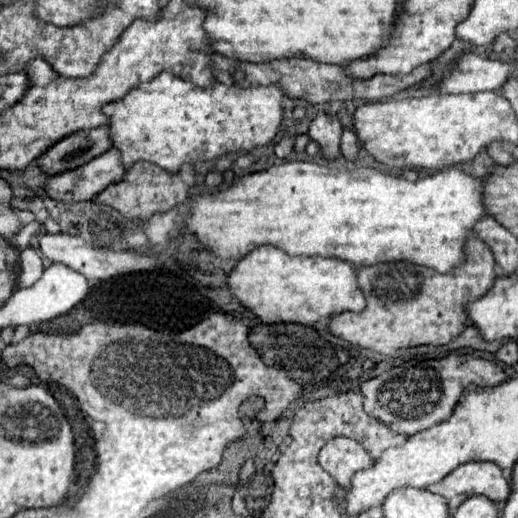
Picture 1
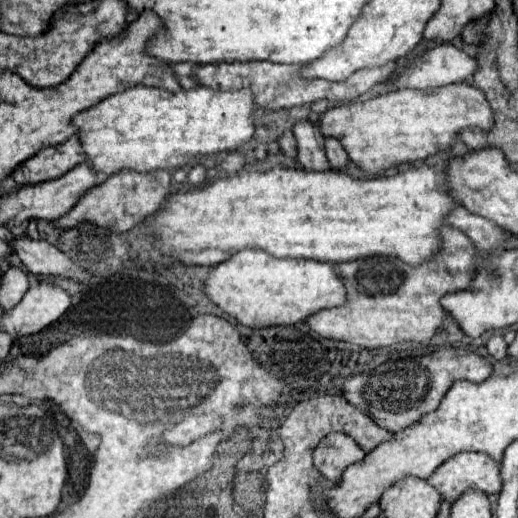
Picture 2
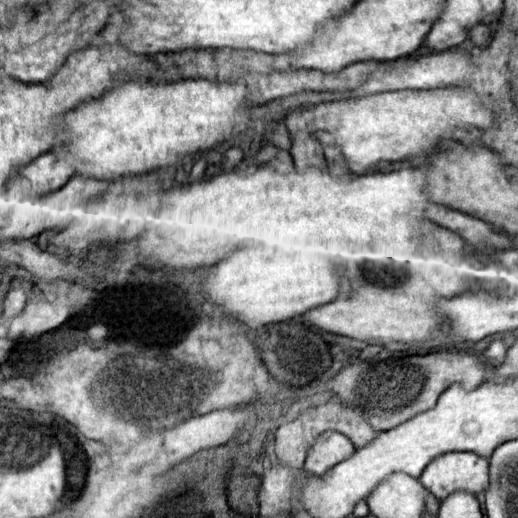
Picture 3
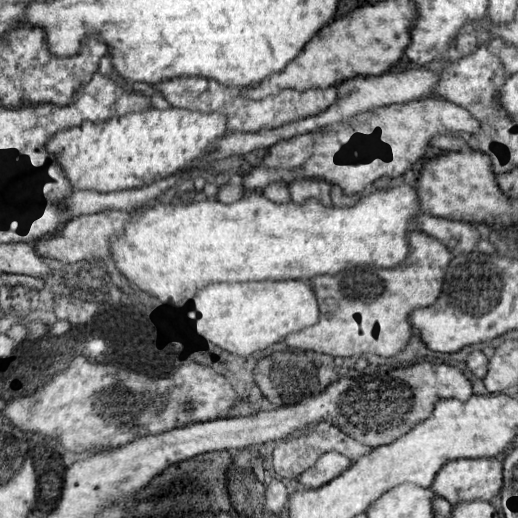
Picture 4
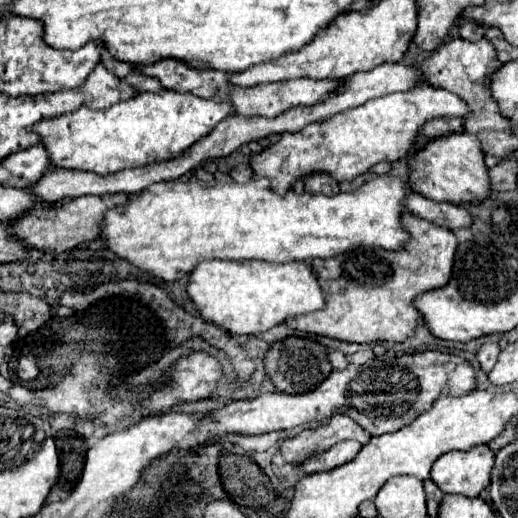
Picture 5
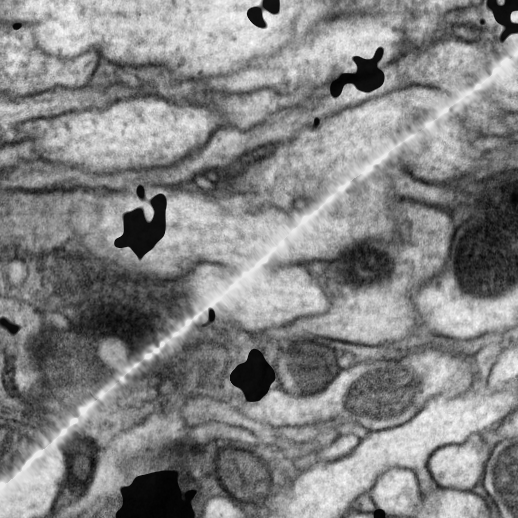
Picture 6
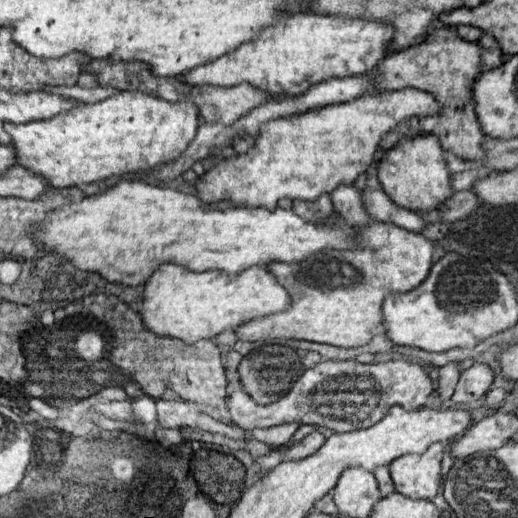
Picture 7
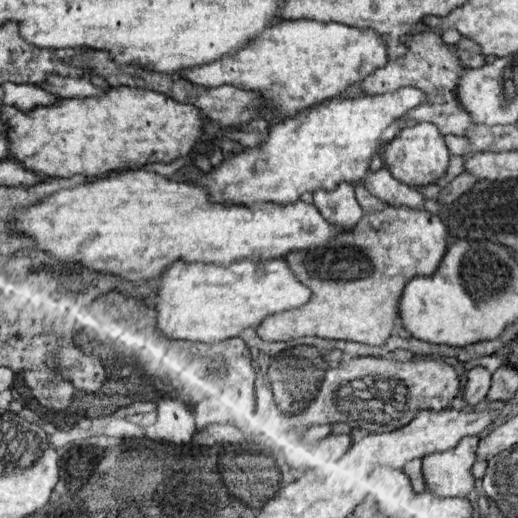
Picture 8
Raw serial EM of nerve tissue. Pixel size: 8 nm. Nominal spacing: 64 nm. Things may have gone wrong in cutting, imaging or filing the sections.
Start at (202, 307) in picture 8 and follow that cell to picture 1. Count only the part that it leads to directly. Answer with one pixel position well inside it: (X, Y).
(278, 289)

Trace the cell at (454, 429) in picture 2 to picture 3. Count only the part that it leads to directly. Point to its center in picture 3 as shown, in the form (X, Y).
(481, 421)

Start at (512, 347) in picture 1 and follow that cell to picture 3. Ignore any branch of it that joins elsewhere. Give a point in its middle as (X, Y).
(497, 352)

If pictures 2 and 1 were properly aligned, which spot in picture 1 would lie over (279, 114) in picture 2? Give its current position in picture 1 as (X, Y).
(300, 113)

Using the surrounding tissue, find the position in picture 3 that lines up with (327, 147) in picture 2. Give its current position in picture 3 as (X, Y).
(320, 140)

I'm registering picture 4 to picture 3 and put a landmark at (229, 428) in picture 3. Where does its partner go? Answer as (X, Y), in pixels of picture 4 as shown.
(230, 436)

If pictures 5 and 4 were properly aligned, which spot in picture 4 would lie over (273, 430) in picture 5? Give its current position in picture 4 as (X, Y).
(267, 442)

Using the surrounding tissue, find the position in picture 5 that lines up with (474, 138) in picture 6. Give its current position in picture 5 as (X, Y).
(474, 154)

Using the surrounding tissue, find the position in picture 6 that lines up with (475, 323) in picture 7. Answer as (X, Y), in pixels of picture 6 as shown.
(500, 306)

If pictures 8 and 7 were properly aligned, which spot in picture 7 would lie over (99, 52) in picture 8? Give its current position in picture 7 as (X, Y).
(88, 58)

